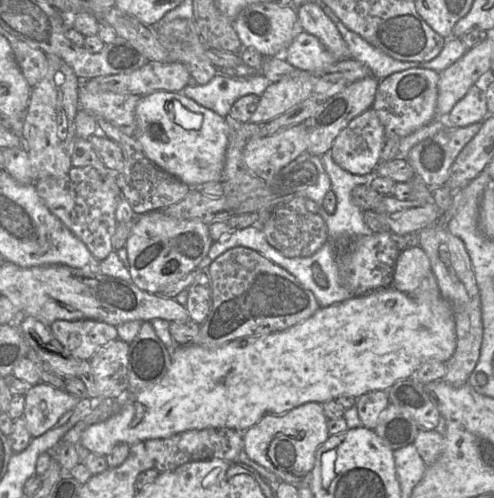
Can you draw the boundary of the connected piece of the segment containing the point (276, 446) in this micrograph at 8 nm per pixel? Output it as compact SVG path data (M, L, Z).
M307 402L286 413L266 414L243 432L243 450L250 459L276 474L282 482L307 482L315 465L316 451L330 436L327 420L322 404L317 402Z

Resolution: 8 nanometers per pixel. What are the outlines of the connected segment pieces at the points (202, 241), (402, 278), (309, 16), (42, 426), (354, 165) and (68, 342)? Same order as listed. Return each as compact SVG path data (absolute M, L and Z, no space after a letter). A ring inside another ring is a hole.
M162 210L139 215L125 244L132 282L143 291L158 294L164 286L193 271L212 244L209 226L202 221L174 218Z
M419 246L407 248L399 253L391 287L403 293L411 293L429 274L433 272L425 251Z
M305 3L297 8L297 15L302 31L317 37L337 61L351 58L338 28L320 6Z
M38 383L24 395L23 418L32 438L36 438L56 426L60 417L72 411L79 399L50 384Z
M370 107L340 131L330 153L342 169L356 175L369 174L380 162L385 130Z
M56 320L50 329L65 350L82 360L90 360L97 349L118 339L115 326L97 320Z

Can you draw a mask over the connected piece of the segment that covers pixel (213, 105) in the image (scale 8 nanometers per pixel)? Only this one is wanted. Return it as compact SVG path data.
M254 72L249 76L216 75L207 84L186 86L181 92L225 118L239 98L248 94L260 97L270 84L261 72Z

